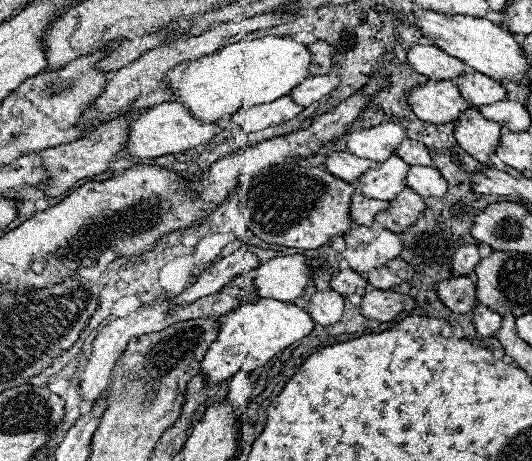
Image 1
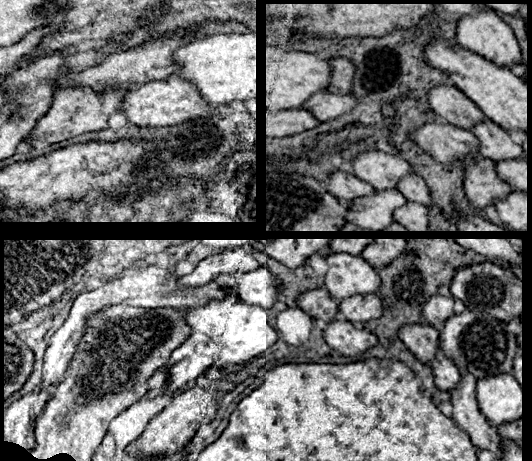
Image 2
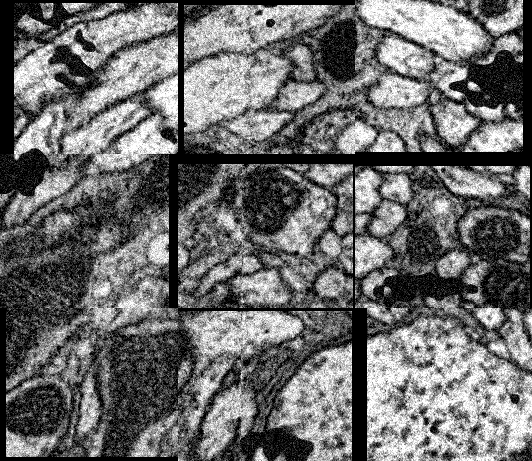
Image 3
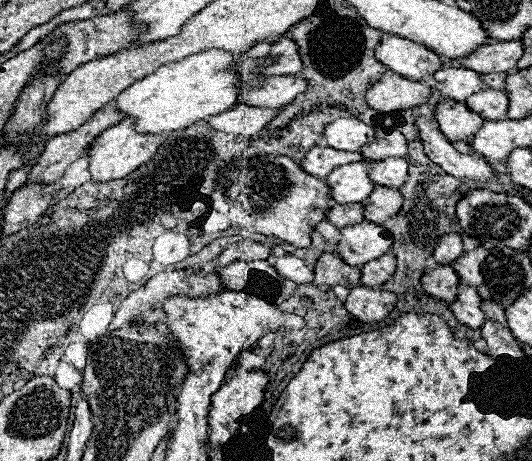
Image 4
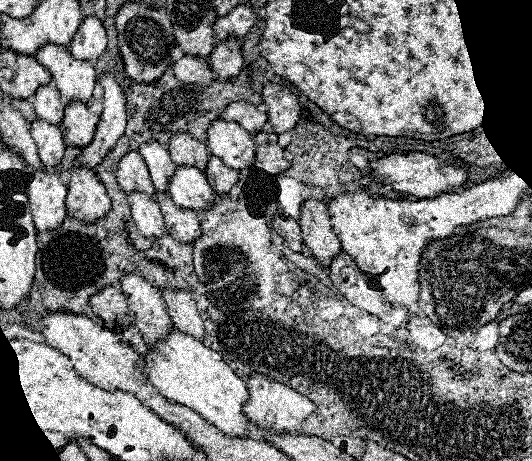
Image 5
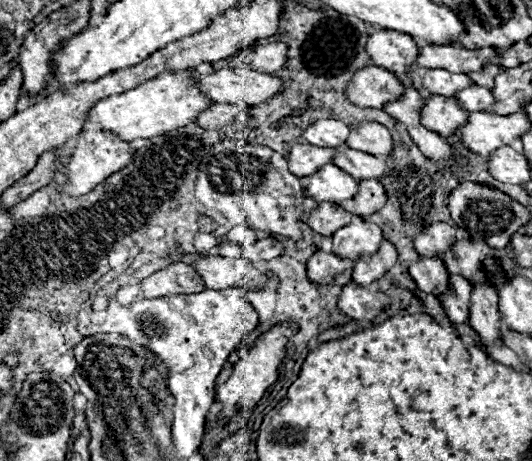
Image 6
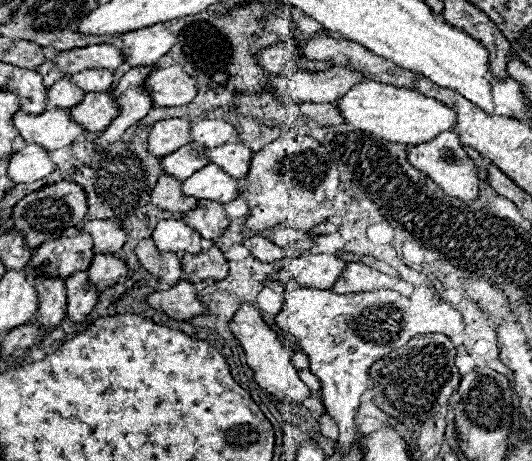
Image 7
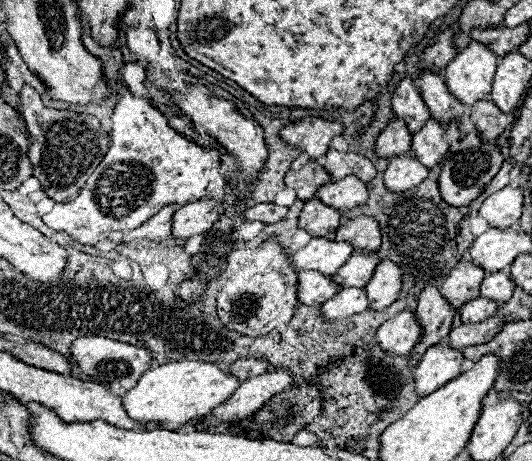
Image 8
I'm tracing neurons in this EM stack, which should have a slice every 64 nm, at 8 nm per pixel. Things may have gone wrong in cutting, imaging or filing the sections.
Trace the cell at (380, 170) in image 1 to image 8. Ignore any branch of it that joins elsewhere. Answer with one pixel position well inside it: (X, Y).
(327, 255)

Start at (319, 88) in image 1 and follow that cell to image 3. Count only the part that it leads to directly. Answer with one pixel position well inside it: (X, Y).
(296, 96)

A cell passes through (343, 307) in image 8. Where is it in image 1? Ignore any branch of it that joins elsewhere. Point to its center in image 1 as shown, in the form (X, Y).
(378, 144)

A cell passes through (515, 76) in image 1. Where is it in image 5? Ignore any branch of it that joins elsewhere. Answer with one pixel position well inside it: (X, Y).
(9, 263)

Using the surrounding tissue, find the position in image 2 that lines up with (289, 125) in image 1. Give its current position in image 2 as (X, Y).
(308, 137)

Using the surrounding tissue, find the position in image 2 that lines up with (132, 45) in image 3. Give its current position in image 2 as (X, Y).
(156, 5)

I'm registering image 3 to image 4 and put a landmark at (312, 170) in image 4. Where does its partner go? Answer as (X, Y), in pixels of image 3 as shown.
(310, 180)

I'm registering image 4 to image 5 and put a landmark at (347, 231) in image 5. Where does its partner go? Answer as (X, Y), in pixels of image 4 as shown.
(226, 301)

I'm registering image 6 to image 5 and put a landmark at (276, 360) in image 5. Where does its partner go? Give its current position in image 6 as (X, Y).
(148, 177)

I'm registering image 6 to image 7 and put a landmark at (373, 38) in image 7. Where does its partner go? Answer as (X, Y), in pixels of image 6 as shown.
(158, 38)

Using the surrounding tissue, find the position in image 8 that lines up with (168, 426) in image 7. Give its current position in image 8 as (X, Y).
(281, 13)

